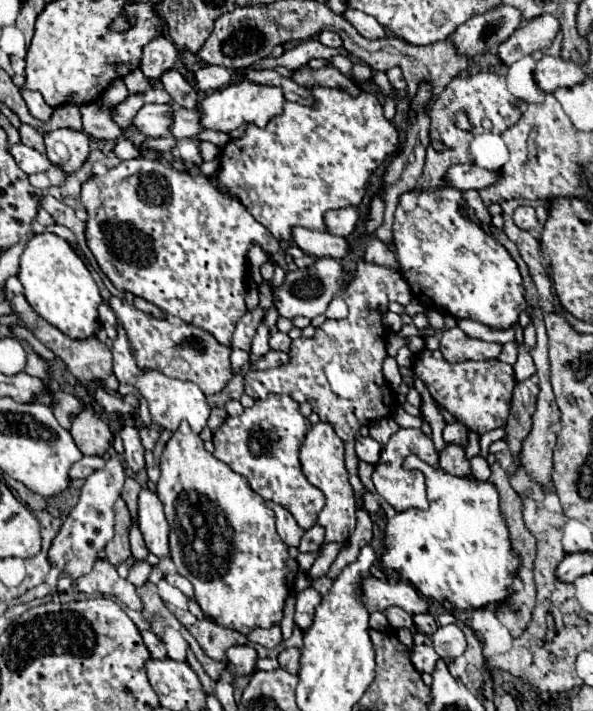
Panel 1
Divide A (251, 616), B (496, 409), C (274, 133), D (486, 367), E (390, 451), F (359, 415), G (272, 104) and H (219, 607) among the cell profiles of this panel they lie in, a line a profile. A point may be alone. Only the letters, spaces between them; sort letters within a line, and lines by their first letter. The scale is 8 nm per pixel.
A H
B D
C
E
F
G

